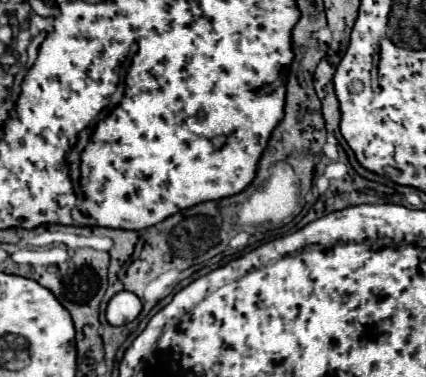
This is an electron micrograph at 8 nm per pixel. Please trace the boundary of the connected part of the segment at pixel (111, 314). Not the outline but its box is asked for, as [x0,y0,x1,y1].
[106,291,142,327]

